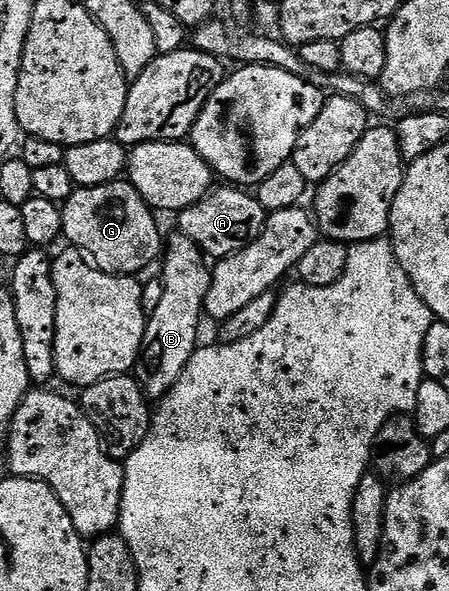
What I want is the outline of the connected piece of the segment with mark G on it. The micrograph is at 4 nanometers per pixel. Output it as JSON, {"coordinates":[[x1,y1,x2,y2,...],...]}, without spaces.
{"coordinates":[[121,179,102,183,98,187,76,188,68,201,63,202,64,232,68,237,67,244,83,251,94,262,97,269,117,275,140,275,140,272,159,258,162,253,162,237,160,241,160,225,156,222,157,214,152,206,147,205,132,186,131,181]]}

